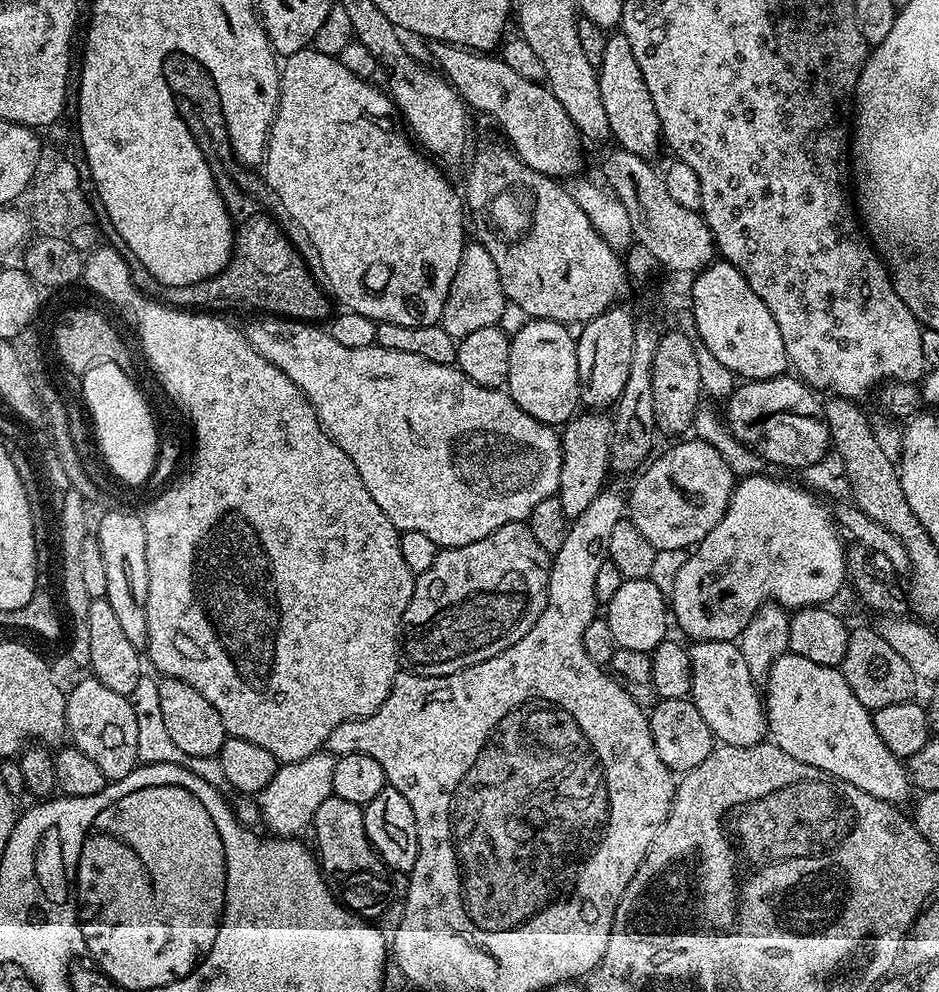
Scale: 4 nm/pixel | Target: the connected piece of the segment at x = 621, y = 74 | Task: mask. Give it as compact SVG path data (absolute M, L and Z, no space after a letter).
M622 34L609 35L605 42L605 53L598 67L600 89L602 90L602 107L606 110L606 122L610 122L610 136L617 140L619 147L635 156L652 158L656 147L661 147L662 133L658 110L654 110L654 98L646 90L642 70L630 50L630 38Z

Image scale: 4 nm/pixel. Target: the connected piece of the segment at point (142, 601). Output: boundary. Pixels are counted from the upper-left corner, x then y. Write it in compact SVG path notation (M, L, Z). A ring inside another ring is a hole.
M108 512L100 520L100 525L95 525L94 538L102 550L102 562L106 562L106 598L114 615L122 625L126 638L141 650L147 649L148 635L146 634L146 594L148 593L148 570L146 564L146 530L143 519L132 512Z

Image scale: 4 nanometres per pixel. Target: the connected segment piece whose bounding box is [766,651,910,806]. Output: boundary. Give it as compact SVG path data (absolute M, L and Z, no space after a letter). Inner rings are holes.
M785 652L770 666L766 677L766 711L768 713L768 736L771 743L777 744L790 758L798 758L798 762L806 762L806 766L814 766L834 778L842 778L850 782L850 786L858 786L858 790L866 790L866 794L875 800L887 800L896 806L902 805L910 793L910 777L901 757L896 756L884 742L878 738L878 730L874 730L872 712L854 698L854 690L846 682L840 668L827 668L818 662L810 662L810 658L802 658L793 652Z

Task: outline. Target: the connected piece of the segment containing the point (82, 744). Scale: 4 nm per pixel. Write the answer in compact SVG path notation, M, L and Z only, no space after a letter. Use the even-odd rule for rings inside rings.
M80 678L72 685L66 692L66 732L71 743L98 765L105 781L126 778L139 761L138 723L129 697L114 694L94 678Z

